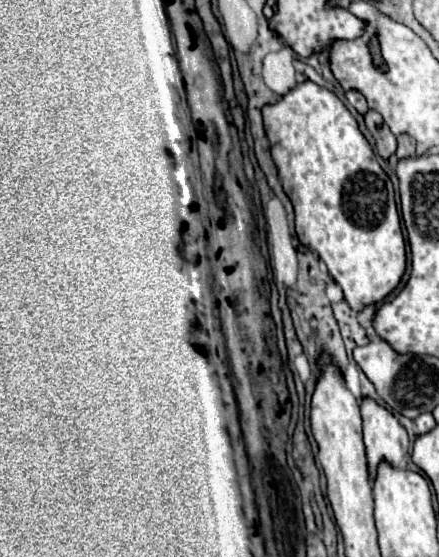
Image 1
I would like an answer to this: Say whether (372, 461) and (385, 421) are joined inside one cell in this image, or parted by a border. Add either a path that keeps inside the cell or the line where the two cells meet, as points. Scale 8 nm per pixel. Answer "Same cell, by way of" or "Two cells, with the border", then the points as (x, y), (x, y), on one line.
Same cell, by way of (380, 441)

